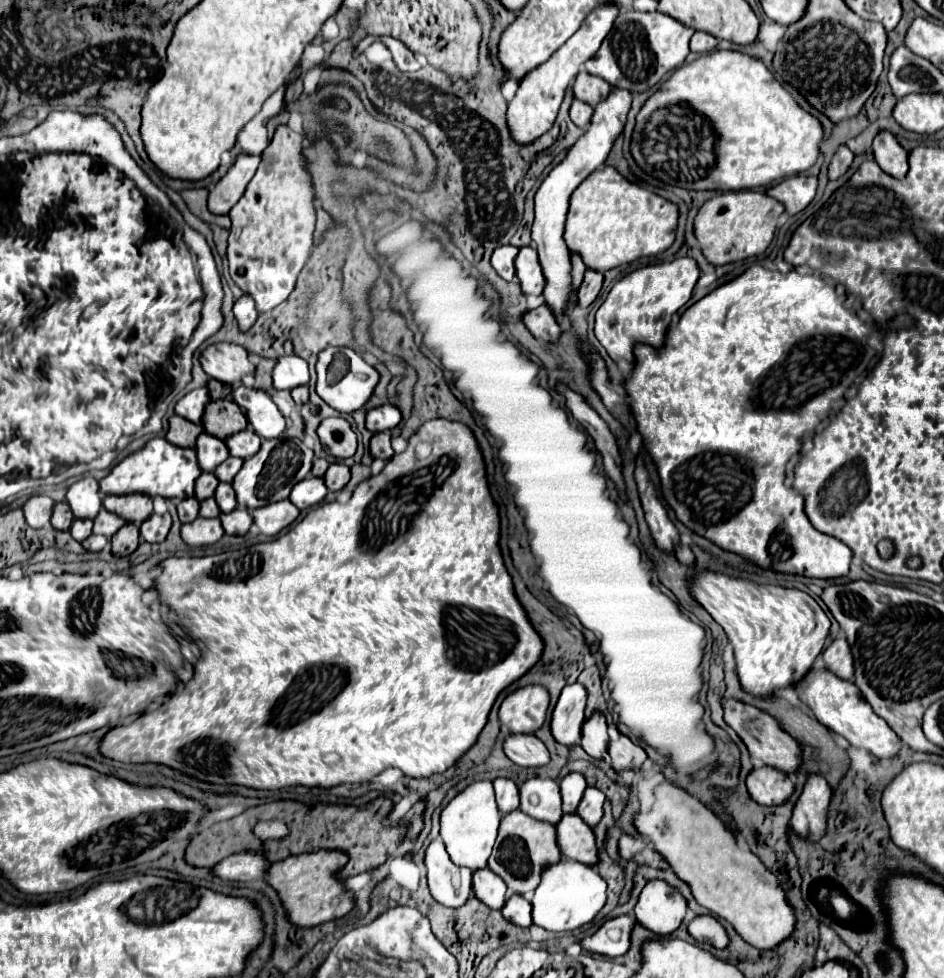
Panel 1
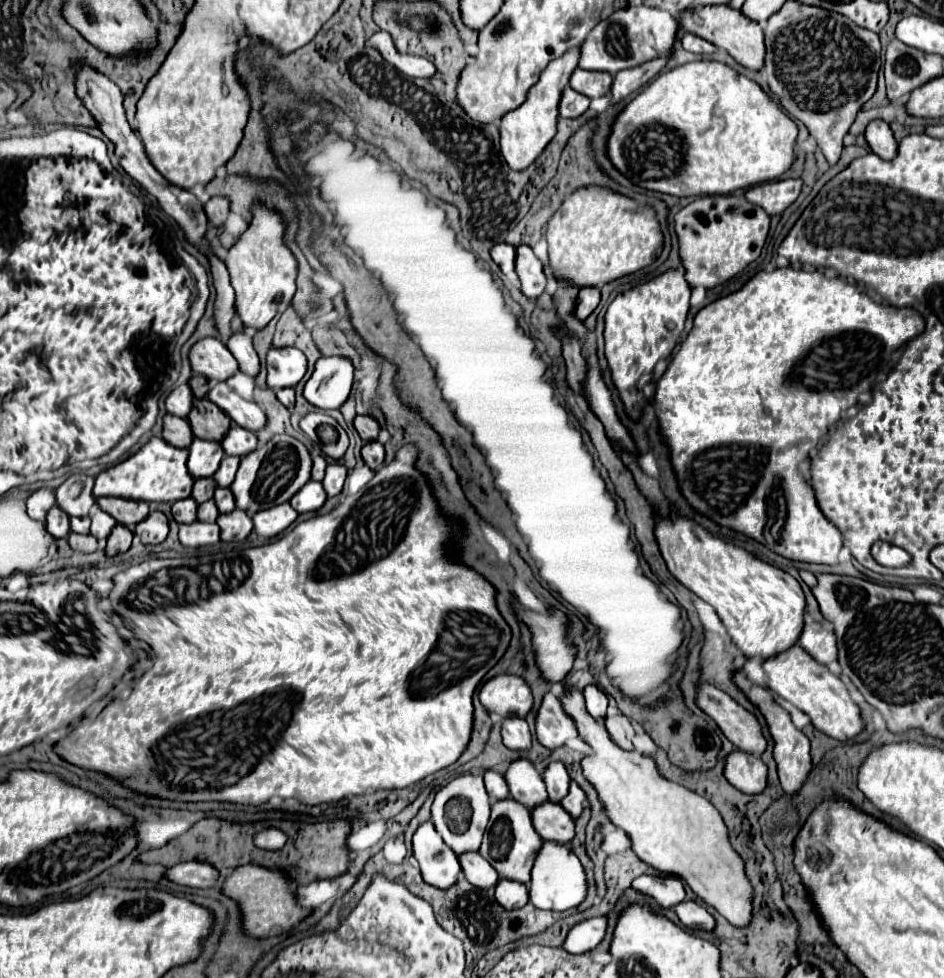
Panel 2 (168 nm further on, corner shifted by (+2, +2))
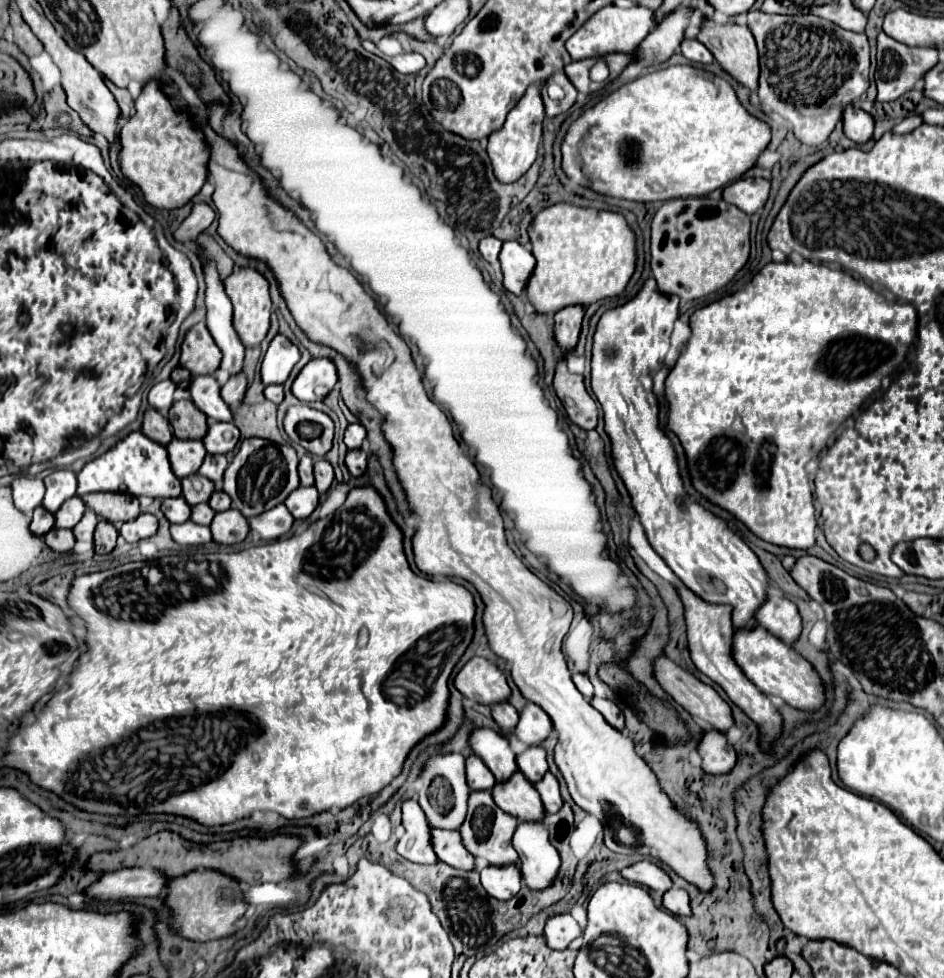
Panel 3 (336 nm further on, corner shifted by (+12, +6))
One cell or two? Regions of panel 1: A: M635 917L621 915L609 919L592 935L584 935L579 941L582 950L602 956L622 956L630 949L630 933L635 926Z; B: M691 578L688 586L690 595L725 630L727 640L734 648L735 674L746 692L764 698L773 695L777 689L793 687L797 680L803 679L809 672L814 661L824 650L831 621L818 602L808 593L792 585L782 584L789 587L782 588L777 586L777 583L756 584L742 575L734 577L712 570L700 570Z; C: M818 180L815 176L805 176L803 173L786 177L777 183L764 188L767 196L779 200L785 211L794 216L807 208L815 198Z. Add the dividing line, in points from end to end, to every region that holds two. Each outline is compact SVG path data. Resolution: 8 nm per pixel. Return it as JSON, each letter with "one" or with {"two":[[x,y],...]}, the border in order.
{"A":"one","B":"one","C":"one"}

